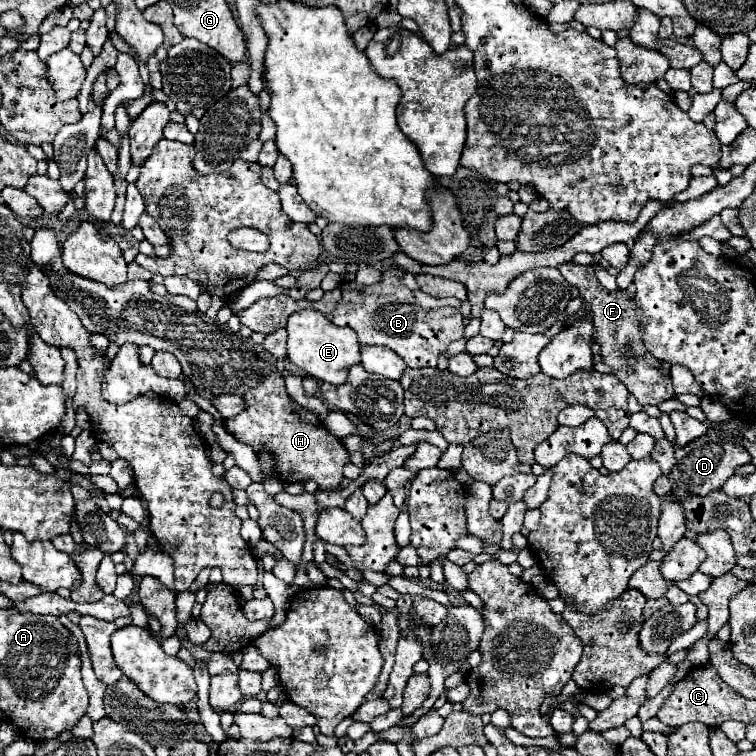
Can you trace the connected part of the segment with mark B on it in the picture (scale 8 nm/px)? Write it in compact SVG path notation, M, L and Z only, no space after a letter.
M402 269L384 271L382 281L374 285L360 285L356 281L342 283L342 299L332 311L332 323L350 327L358 335L360 345L384 345L398 353L408 367L436 367L438 355L446 347L462 339L462 315L454 307L422 309L408 287L402 285Z

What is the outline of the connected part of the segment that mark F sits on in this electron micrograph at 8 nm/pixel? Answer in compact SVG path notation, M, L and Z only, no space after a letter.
M562 263L560 269L562 277L580 291L582 307L566 319L566 327L570 323L576 323L580 315L592 315L592 325L596 327L594 341L600 343L600 355L602 361L612 369L612 373L626 385L626 389L638 399L640 405L660 405L666 399L674 397L674 387L670 379L670 365L656 359L648 349L644 347L644 339L640 339L640 311L636 307L634 295L630 295L624 289L608 291L600 285L600 281L594 275L592 265L574 265L574 263Z

